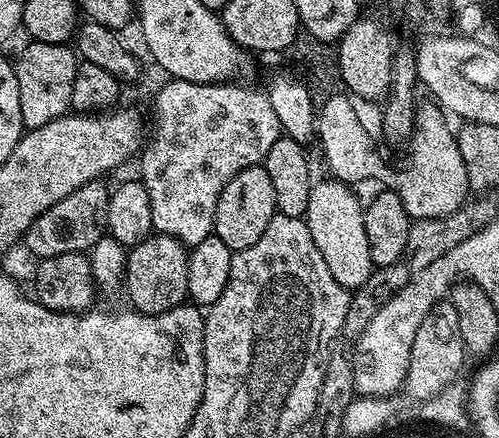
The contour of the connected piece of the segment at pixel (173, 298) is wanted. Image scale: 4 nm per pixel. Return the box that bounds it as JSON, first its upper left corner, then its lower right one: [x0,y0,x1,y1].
[127,233,189,315]

